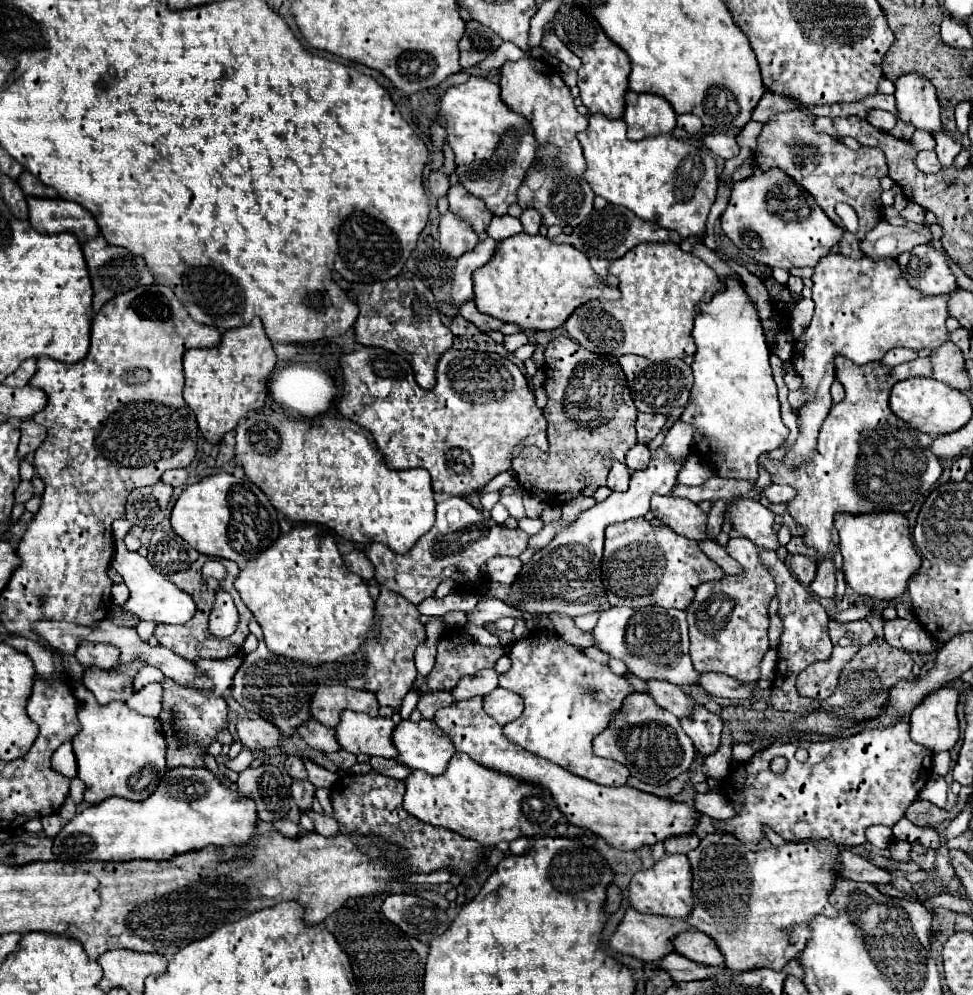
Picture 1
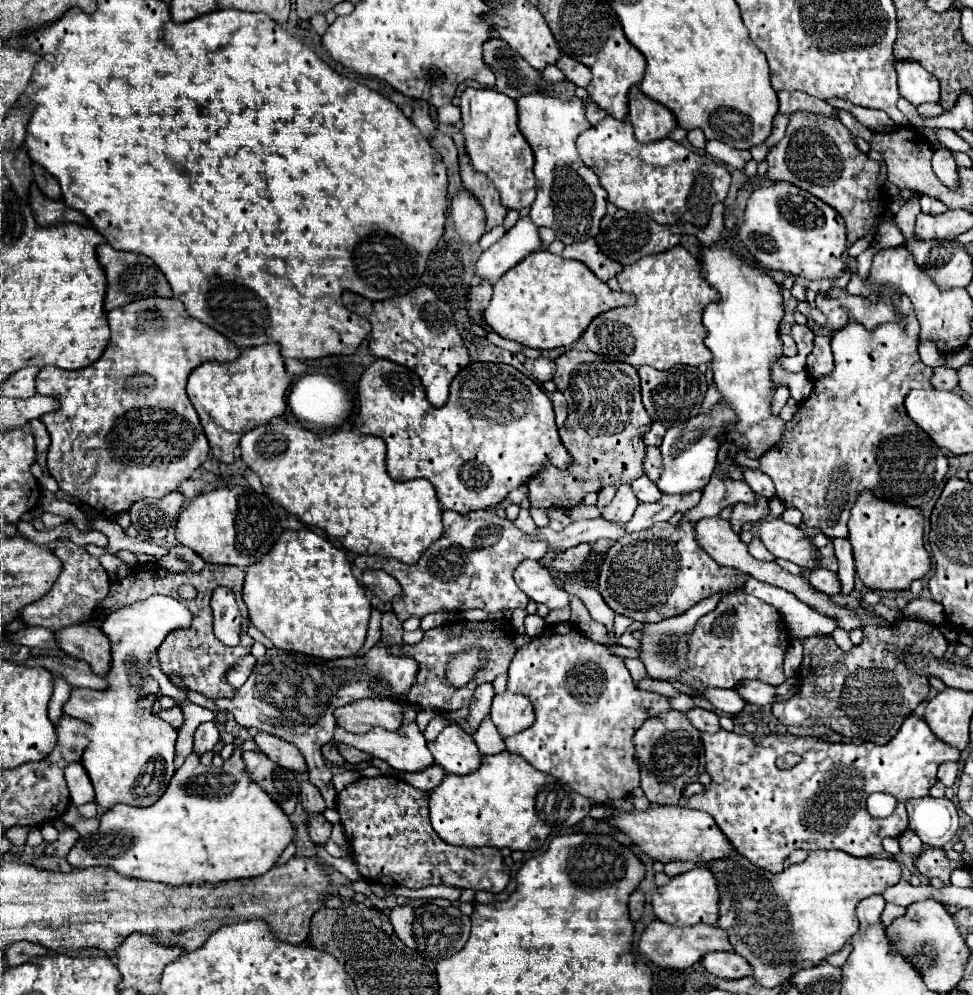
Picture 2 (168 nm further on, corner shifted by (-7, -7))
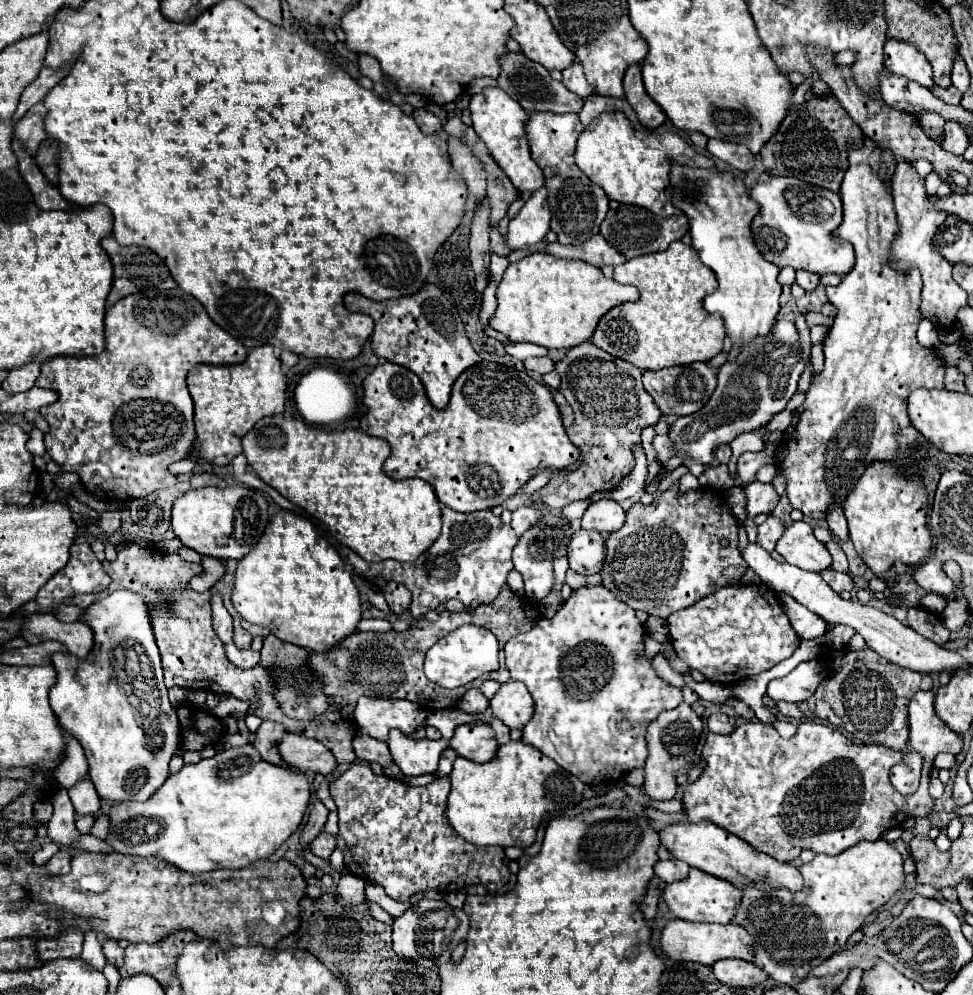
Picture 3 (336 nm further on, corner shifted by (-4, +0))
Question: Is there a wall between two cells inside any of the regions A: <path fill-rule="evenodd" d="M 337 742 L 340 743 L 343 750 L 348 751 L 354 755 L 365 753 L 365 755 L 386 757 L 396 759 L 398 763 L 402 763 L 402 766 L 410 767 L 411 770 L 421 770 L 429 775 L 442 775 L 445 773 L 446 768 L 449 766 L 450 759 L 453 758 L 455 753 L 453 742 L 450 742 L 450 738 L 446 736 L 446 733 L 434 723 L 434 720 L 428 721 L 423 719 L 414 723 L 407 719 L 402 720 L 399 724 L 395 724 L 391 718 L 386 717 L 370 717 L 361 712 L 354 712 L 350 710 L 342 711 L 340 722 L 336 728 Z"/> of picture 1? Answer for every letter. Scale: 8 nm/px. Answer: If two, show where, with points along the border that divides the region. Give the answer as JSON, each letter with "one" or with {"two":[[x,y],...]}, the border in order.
{"A":{"two":[[397,725],[392,732],[392,742],[397,752],[396,758]]}}

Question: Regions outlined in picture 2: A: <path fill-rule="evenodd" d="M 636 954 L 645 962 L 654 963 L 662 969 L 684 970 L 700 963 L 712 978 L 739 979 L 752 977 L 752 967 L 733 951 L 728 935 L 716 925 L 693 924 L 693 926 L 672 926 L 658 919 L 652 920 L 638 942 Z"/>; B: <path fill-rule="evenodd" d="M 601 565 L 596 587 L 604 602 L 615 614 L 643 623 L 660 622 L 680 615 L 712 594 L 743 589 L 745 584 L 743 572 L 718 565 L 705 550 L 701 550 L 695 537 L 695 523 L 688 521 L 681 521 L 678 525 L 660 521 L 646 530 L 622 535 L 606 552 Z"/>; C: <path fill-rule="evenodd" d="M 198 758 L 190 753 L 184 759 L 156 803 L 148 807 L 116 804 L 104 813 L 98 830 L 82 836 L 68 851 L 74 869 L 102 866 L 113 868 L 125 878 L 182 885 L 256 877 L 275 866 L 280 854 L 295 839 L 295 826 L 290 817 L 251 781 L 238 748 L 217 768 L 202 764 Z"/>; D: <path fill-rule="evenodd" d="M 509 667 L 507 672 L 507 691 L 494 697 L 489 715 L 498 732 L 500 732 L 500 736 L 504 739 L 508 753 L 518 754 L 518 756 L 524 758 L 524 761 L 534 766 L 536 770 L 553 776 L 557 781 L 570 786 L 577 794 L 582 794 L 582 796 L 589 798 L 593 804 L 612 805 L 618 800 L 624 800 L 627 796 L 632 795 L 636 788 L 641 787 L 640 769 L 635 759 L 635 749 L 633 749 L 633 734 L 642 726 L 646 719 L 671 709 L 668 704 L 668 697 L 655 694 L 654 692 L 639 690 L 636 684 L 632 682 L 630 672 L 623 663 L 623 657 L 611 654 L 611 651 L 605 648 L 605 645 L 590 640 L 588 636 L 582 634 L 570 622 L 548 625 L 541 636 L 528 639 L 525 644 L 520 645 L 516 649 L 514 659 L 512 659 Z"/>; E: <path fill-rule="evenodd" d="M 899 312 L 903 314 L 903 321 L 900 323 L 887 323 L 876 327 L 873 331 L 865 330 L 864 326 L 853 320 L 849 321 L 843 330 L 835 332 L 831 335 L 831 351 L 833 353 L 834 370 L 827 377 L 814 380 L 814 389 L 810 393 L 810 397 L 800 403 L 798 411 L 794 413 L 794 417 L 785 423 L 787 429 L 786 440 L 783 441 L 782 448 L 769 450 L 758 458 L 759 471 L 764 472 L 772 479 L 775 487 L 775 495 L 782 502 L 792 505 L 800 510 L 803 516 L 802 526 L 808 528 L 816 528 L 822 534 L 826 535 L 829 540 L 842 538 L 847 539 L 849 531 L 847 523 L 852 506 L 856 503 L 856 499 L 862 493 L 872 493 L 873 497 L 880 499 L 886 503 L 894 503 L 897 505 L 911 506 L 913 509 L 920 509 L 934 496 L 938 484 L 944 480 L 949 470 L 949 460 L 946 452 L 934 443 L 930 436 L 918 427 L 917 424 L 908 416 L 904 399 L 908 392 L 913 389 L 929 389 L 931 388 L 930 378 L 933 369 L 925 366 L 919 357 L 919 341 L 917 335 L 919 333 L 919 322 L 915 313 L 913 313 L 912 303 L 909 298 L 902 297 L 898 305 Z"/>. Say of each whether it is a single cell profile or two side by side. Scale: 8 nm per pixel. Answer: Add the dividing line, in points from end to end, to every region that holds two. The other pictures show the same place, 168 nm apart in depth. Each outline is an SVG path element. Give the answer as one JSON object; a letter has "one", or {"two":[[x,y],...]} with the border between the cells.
{"A":{"two":[[732,951],[708,951],[699,962]]},"B":"one","C":"one","D":{"two":[[507,691],[521,693],[529,701],[534,712],[534,719],[530,725],[504,739]]},"E":"one"}

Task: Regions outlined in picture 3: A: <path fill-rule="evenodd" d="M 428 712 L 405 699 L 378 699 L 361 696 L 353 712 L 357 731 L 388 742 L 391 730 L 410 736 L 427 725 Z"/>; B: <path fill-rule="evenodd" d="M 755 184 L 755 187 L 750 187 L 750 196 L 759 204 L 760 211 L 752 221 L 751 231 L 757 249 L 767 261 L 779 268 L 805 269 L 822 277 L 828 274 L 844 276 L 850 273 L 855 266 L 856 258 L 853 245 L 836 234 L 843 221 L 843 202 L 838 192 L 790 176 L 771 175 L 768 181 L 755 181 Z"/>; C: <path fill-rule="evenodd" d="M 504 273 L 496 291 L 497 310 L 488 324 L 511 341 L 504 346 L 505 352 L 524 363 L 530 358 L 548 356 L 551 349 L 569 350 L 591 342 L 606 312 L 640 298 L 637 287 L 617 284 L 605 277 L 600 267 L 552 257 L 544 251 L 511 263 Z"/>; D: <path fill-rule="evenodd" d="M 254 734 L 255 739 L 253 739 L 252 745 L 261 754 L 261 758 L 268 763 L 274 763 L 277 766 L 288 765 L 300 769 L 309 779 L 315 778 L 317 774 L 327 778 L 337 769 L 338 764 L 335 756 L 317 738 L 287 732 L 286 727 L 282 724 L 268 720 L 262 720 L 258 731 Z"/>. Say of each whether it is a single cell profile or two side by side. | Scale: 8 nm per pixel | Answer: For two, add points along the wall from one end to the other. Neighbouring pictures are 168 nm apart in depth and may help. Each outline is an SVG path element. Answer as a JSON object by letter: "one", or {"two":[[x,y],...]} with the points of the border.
{"A":"one","B":"one","C":{"two":[[511,342],[533,342],[550,349]]},"D":{"two":[[287,732],[277,745],[281,760],[285,764]]}}

